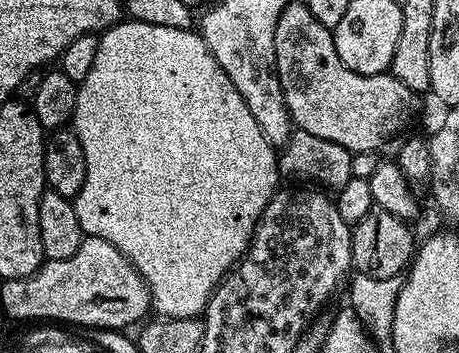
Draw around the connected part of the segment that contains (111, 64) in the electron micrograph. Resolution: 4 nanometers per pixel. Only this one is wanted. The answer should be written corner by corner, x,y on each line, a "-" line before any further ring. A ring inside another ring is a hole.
123,19
118,25
103,30
98,38
93,68
77,85
77,107
73,118
73,132
77,139
81,139
81,151
85,151
85,187
81,187
79,194
73,198
77,219
86,236
100,237
113,243
113,247
117,247
117,251
124,253
133,267
137,267
151,292
151,308
160,318
199,317
206,309
212,291
239,264
251,246
251,237
255,234
259,217
280,188
276,146
270,145
265,135
261,135
261,127
257,127
257,119
253,119
249,107
245,107
241,91
229,83
229,75
221,71
221,63
213,59
209,47
194,28
157,27
153,23

